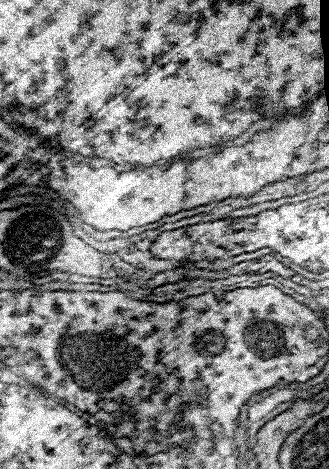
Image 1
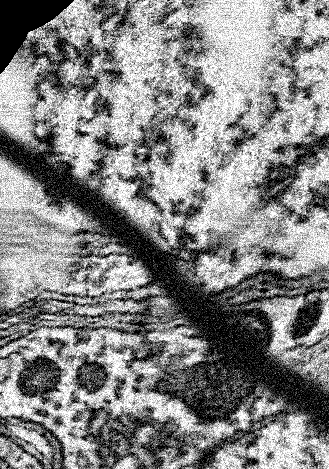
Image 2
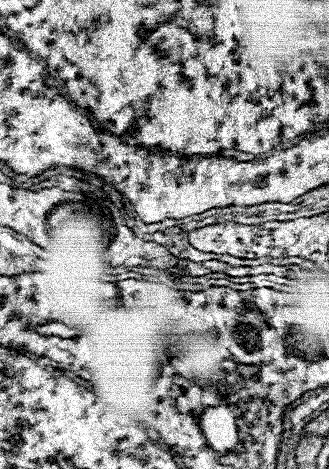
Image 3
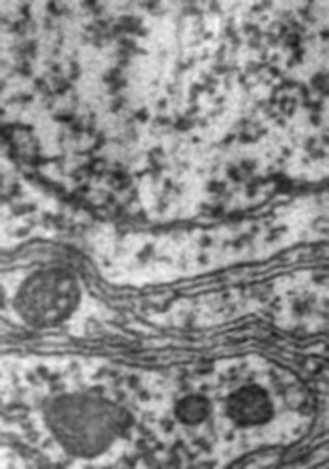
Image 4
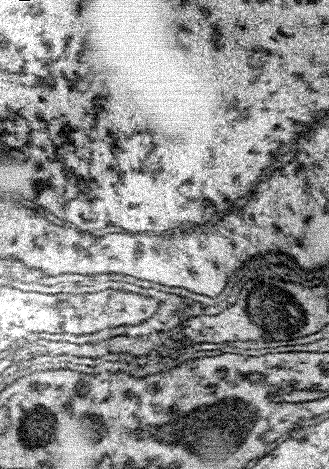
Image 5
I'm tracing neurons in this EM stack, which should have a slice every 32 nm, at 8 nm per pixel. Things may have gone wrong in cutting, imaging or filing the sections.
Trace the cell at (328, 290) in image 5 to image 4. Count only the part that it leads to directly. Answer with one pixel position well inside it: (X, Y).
(41, 299)

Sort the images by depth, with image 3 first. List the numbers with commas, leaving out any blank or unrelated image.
3, 5, 2, 4, 1

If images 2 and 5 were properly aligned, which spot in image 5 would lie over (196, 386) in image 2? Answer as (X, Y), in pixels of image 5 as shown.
(196, 430)

